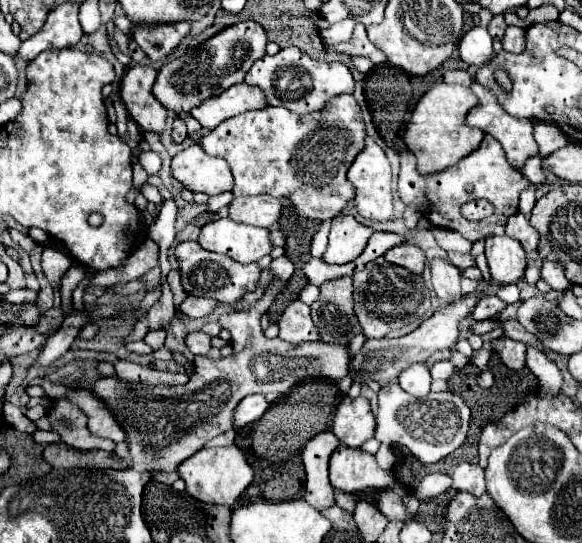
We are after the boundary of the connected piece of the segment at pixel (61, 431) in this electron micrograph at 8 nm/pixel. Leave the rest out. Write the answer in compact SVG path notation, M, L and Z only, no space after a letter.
M56 399L52 403L48 417L52 423L52 431L56 431L62 437L62 441L68 443L70 447L76 447L82 451L88 451L88 449L114 451L116 447L114 441L92 435L86 427L86 415L66 399L60 399L60 401Z

